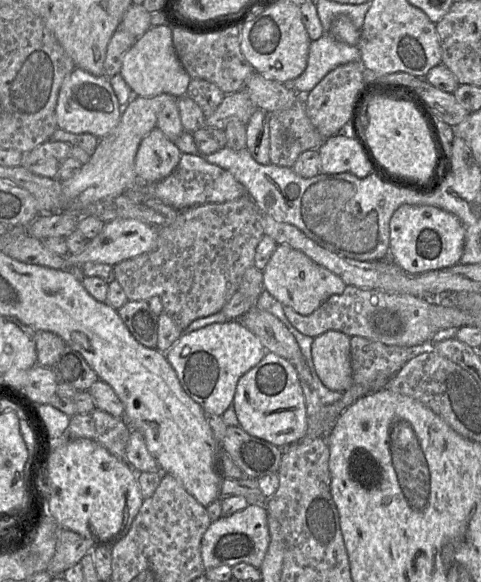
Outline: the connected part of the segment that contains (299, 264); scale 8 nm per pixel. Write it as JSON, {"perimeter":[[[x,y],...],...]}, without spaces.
{"perimeter":[[[288,244],[278,245],[272,254],[263,270],[263,285],[264,290],[283,306],[288,306],[303,316],[312,314],[332,295],[342,294],[346,287],[339,276]]]}

